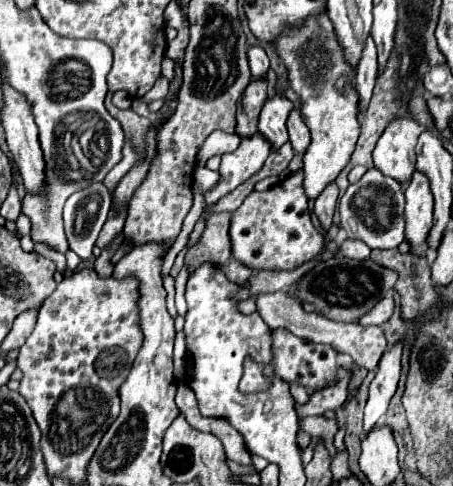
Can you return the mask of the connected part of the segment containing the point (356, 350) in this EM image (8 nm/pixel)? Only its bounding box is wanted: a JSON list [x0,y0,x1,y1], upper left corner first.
[257,290,387,370]

